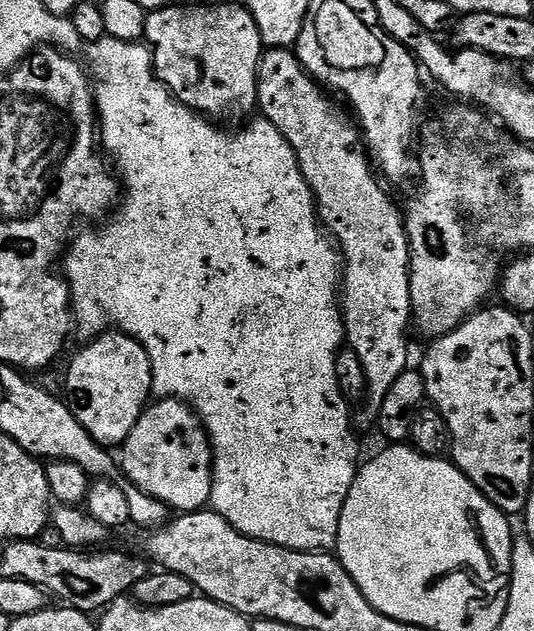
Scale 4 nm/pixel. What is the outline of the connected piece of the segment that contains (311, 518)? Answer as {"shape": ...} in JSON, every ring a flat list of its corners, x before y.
{"shape":[[105,35,95,43,88,43,85,49,88,60,86,63,94,80,93,90,97,95,97,132,101,140,103,136,102,151,110,157,113,164,115,159,114,167,121,177,123,189,115,220,93,229,92,232,81,233,75,240,75,248,68,247,65,252,65,279,71,285,71,306,77,332,87,336,83,338,94,338,114,326,126,336,133,337,143,345,151,359,152,393,159,398,182,400,184,404,194,408,195,415,203,421,203,427,207,430,207,439,211,441,213,490,210,507,221,514,221,518,225,518,229,526,254,540,298,552,334,549,339,543,341,510,361,467,359,444,355,441,353,412,347,409,350,408,348,401,344,400,337,386,335,369,335,360,345,344,343,314,337,303,341,296,341,256,330,239,323,240,325,232,315,211,315,196,301,174,297,158,293,154,293,146,285,142,281,130,277,130,277,126,273,126,268,120,255,118,256,120,250,121,252,124,248,128,243,128,240,132,226,132,223,129,226,127,212,122,208,117,176,100,170,89,156,76,153,52,146,43,121,42]]}

